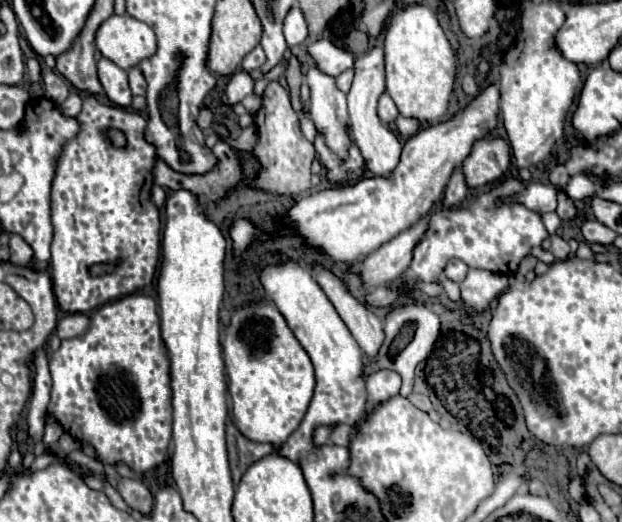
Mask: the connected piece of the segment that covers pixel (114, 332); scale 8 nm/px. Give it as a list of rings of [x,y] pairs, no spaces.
[[[131,294],[97,308],[89,330],[83,336],[63,340],[49,362],[53,386],[47,412],[77,442],[91,444],[105,464],[125,462],[133,472],[147,472],[159,466],[167,456],[171,440],[171,388],[169,360],[161,348],[157,302],[145,294]]]

